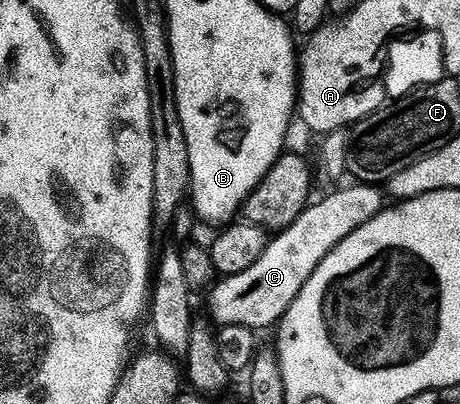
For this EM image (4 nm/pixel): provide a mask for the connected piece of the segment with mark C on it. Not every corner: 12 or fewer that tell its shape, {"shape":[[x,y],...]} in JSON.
{"shape":[[378,185],[308,204],[245,272],[210,321],[274,327],[324,256],[384,209]]}

